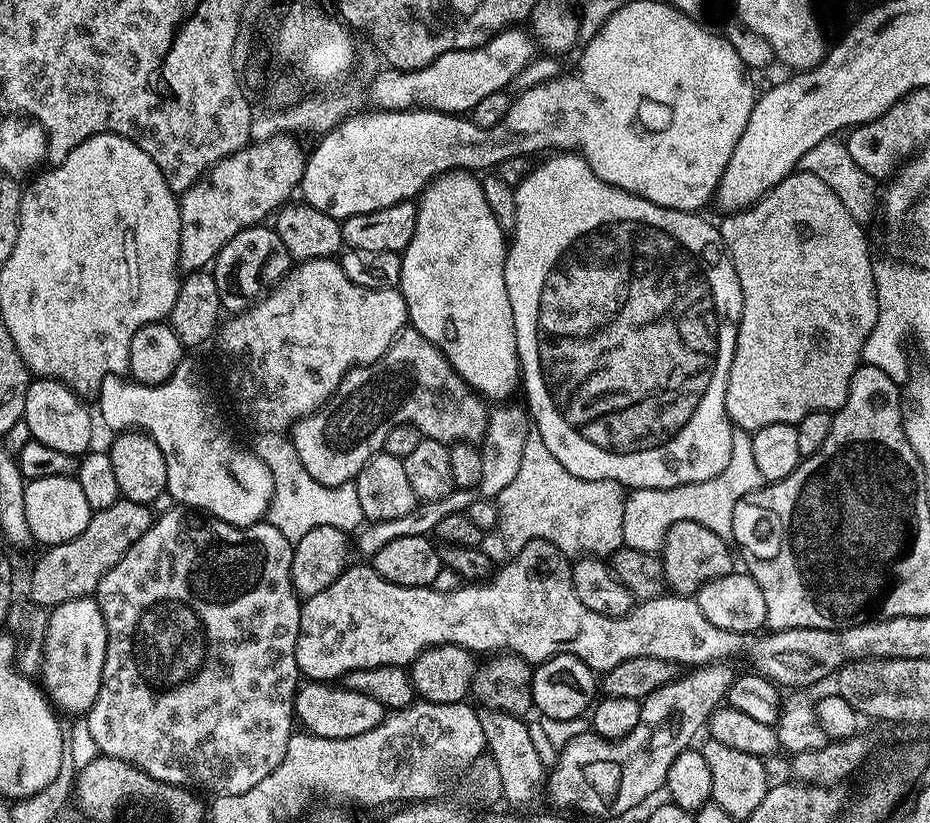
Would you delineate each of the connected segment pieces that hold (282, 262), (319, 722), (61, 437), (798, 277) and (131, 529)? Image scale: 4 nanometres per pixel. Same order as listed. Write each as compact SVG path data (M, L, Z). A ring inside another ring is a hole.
M258 223L234 234L234 238L222 246L210 268L214 282L218 282L221 309L228 314L247 313L265 293L276 288L293 267L293 258L286 246L282 246L282 238L278 238L275 227Z
M304 682L297 687L294 701L294 716L305 733L321 736L327 740L345 740L366 730L374 730L384 721L386 709L374 698L355 692L332 682ZM337 687L337 688L336 688Z
M33 379L26 390L23 418L29 426L31 439L42 442L42 446L50 446L53 450L62 450L62 454L77 458L85 455L93 444L92 416L84 404L87 403L61 380Z
M795 171L778 186L774 186L767 194L755 204L748 208L742 208L739 212L733 212L723 217L724 221L719 221L720 237L724 240L724 248L728 251L728 257L732 260L734 270L738 274L738 282L742 290L744 305L740 315L740 329L736 335L736 349L734 358L730 366L728 375L728 385L726 386L726 402L724 409L728 412L729 421L737 429L749 434L757 432L762 426L771 424L797 424L806 414L815 412L830 412L835 414L837 410L848 400L850 382L856 369L862 363L861 352L867 336L874 328L875 319L878 318L878 298L876 297L876 284L872 273L873 257L868 257L868 240L864 237L865 229L838 202L838 198L818 178L810 172Z
M121 498L114 502L114 506L93 512L90 522L86 522L86 530L82 530L78 538L51 545L45 551L48 553L33 566L32 577L28 580L27 599L33 605L51 610L67 600L91 597L100 579L114 566L118 566L126 550L130 550L130 546L134 546L134 542L146 534L154 519L152 511L147 504Z

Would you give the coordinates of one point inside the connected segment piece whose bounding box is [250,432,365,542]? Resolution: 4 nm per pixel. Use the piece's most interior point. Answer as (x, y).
(299, 503)

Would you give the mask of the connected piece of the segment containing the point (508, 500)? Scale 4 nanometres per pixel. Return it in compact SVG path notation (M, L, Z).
M534 426L525 429L524 450L520 469L512 483L508 484L496 497L499 510L500 531L510 551L519 551L526 542L544 540L556 546L569 558L581 555L611 556L624 544L622 534L623 515L627 491L623 484L613 480L584 480L570 474L568 470L546 449L541 432Z

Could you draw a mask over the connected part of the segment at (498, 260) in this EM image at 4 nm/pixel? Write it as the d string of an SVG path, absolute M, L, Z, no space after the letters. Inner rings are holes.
M468 170L448 172L445 176L433 181L420 193L416 210L416 225L414 226L414 238L403 250L400 257L402 262L402 278L400 279L400 293L404 295L406 310L408 311L408 324L422 338L426 338L439 352L448 359L450 367L465 380L469 388L481 397L488 398L491 392L508 392L512 387L519 385L522 380L520 355L516 349L516 327L514 326L514 314L510 306L510 298L506 294L506 274L504 273L504 257L506 255L506 232L500 227L500 223L490 211L486 203L484 185L479 179L475 180L473 173Z

